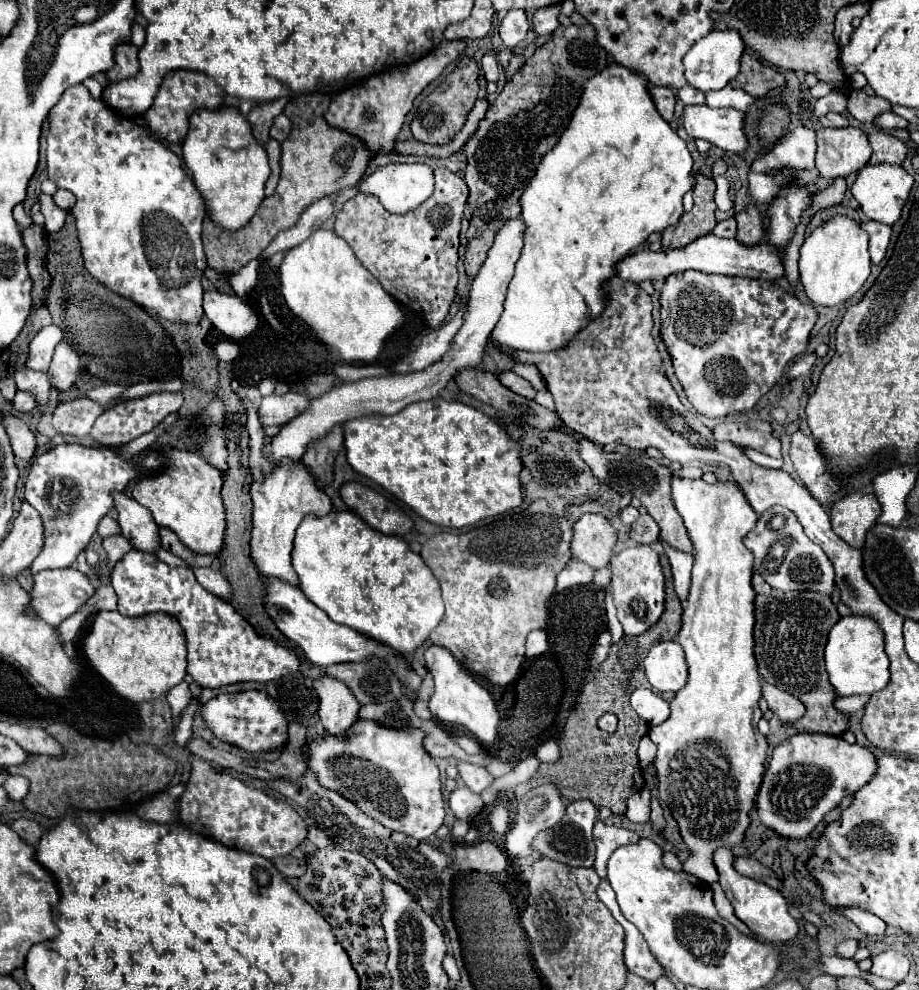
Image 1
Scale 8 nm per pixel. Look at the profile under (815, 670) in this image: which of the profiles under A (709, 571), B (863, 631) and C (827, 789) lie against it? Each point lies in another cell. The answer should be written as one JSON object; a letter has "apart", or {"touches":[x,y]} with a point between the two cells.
{"A":{"touches":[753,639]},"B":{"touches":[824,660]},"C":{"touches":[819,732]}}

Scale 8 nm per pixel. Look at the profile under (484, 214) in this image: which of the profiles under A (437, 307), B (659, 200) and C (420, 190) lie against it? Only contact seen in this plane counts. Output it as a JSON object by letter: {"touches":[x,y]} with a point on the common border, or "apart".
{"A":{"touches":[468,190]},"B":{"touches":[558,138]},"C":"apart"}

